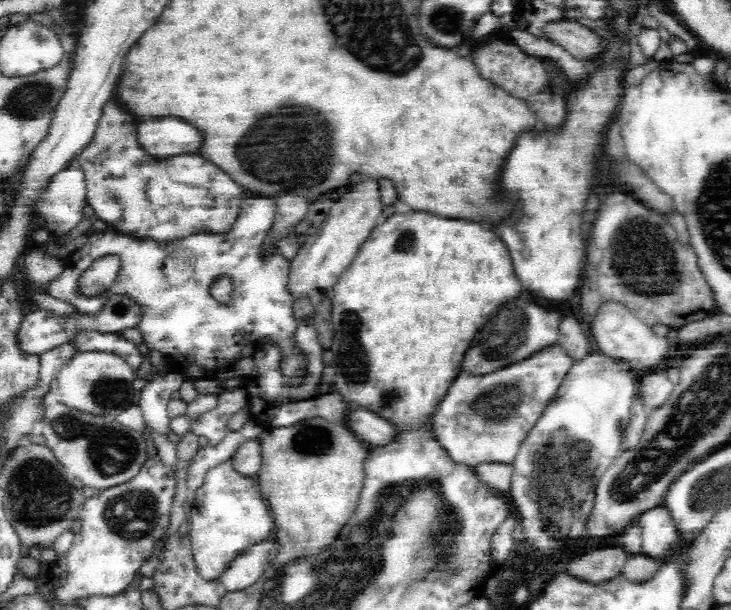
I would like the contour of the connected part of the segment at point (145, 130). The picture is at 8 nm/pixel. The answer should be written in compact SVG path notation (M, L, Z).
M158 118L137 124L138 142L148 154L160 158L200 154L205 134L180 118Z

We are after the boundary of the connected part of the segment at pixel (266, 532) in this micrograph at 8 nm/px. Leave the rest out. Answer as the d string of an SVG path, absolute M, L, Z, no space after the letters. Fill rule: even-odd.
M231 460L208 470L196 496L191 495L188 500L192 502L192 532L189 538L195 569L204 580L218 581L230 562L247 548L273 536L274 519L256 479L235 473Z

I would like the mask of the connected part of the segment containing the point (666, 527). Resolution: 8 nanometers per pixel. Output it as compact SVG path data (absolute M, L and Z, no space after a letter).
M663 505L640 514L635 524L641 531L641 554L657 560L670 556L670 551L680 537L672 515Z

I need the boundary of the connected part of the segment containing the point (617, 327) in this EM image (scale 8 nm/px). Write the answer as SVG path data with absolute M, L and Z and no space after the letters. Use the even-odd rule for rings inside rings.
M608 301L598 309L597 316L590 322L592 336L598 348L608 358L613 358L620 365L629 365L634 370L650 370L658 368L672 358L672 346L666 337L658 337L652 332L650 325L642 324L638 317L625 306Z

